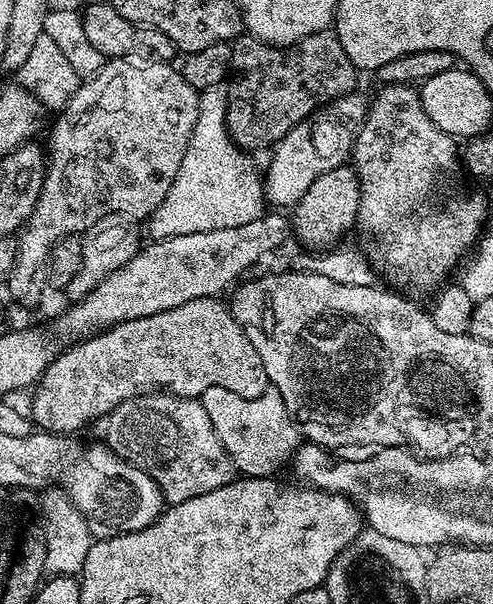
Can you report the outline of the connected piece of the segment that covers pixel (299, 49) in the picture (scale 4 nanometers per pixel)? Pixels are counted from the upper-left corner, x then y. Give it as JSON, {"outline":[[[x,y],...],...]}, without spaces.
{"outline":[[[320,30],[295,42],[292,46],[271,46],[259,42],[245,32],[231,43],[232,65],[230,67],[230,85],[228,86],[228,131],[232,141],[245,152],[253,152],[259,146],[271,147],[283,140],[288,132],[300,122],[307,122],[315,115],[317,109],[326,102],[333,102],[343,94],[353,93],[357,89],[356,65],[346,56],[346,48],[331,30]]]}

